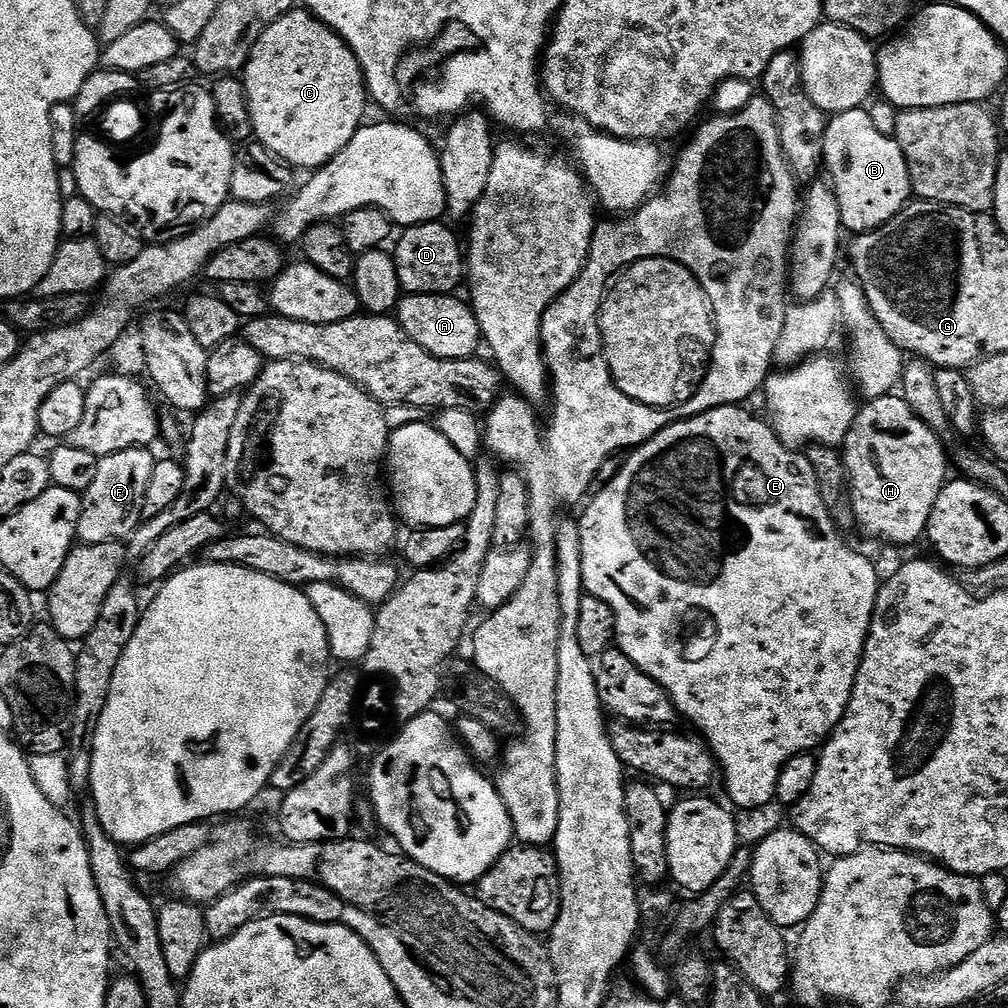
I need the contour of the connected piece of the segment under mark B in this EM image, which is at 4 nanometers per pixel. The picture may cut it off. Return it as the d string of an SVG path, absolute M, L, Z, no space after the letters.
M864 108L837 112L829 119L822 168L832 179L831 195L834 208L840 212L841 225L852 234L880 228L900 213L913 195L909 168L898 142L879 132Z

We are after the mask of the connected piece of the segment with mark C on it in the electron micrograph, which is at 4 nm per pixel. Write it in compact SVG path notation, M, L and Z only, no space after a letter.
M293 10L276 21L266 29L261 36L256 39L256 44L252 47L252 53L248 56L248 64L242 70L242 81L244 83L245 98L248 99L249 116L252 119L252 130L255 139L266 150L270 150L279 160L285 160L291 164L293 169L308 168L315 170L324 164L331 162L337 154L354 138L354 134L365 123L364 111L370 108L370 97L368 95L368 85L364 83L364 71L350 46L338 35L330 26L326 26L316 16L307 10Z

